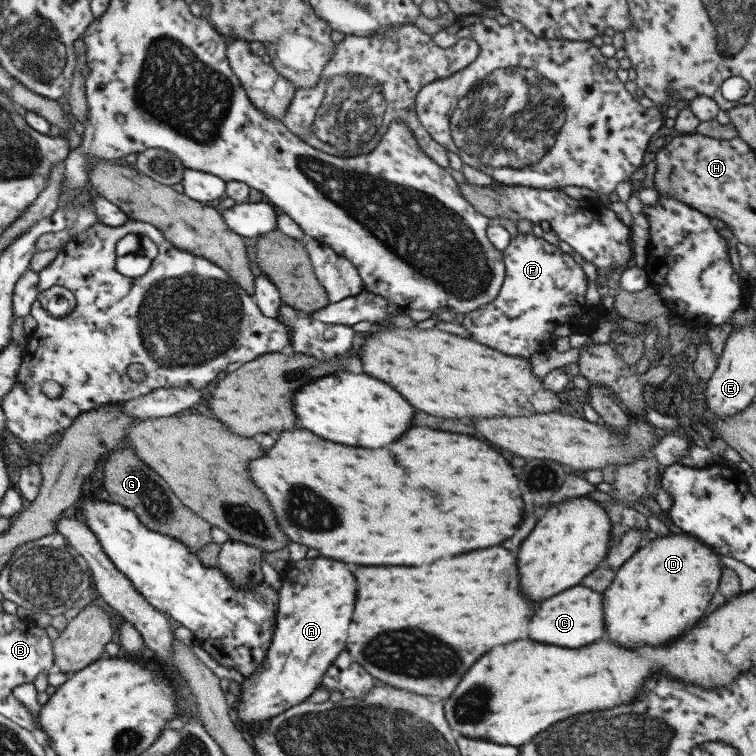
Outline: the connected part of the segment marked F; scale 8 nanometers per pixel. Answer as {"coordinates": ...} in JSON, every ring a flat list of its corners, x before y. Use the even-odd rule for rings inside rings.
{"coordinates":[[522,234,510,239,508,247,503,250,504,264,506,268,505,281,500,292,492,302,476,308,474,311,464,313,462,326,470,332,470,340,476,340,484,346,490,346,494,350,500,350,510,356,522,356,530,361,532,356,554,348,555,341,559,337,554,336,554,330,558,326,570,326,578,329,586,335,591,335,598,324,606,320,608,314,600,305,590,306,586,302,586,290,588,290,588,277,579,259,562,251,560,247,550,244,543,237,531,234]]}

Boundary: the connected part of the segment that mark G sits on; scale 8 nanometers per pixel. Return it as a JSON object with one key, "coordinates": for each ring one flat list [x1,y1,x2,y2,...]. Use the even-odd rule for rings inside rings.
{"coordinates":[[132,450,108,454,105,460,108,460,108,462,102,464,103,484,108,491,110,501,120,503,120,505,133,510,140,522,147,526,149,530,174,538,185,545,190,552,197,553,198,550,213,542,211,536,213,525,184,506,174,496,174,492,168,488,168,484,160,476,156,476,148,466,144,466,132,454]]}

